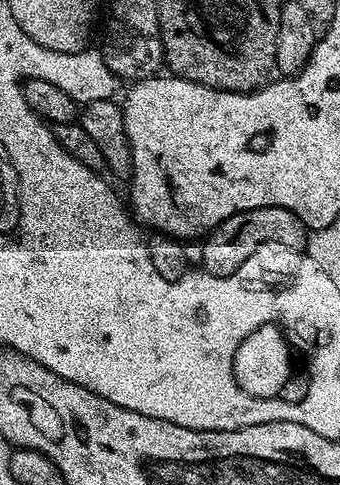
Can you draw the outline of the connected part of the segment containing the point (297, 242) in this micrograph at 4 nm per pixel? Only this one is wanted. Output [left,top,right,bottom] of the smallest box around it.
[201,207,308,277]

